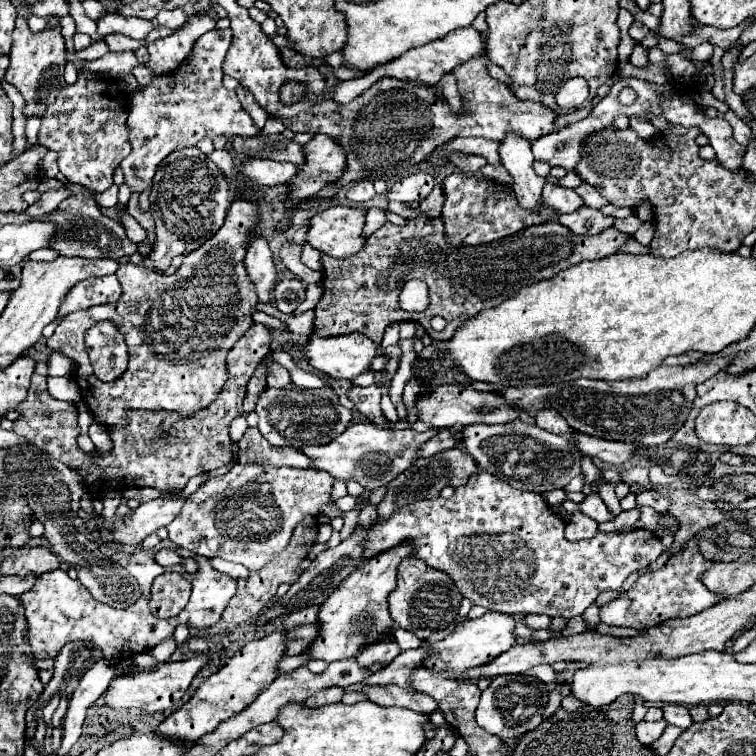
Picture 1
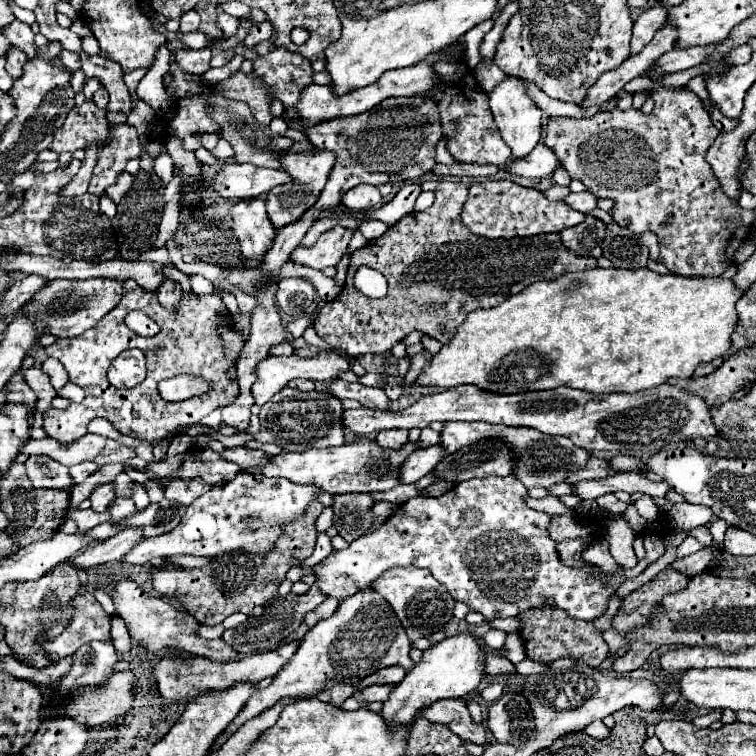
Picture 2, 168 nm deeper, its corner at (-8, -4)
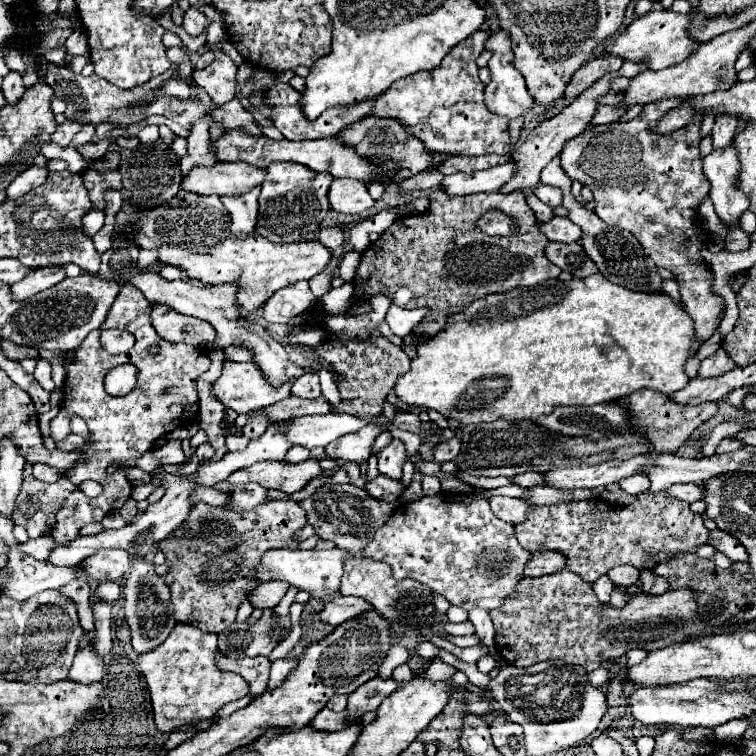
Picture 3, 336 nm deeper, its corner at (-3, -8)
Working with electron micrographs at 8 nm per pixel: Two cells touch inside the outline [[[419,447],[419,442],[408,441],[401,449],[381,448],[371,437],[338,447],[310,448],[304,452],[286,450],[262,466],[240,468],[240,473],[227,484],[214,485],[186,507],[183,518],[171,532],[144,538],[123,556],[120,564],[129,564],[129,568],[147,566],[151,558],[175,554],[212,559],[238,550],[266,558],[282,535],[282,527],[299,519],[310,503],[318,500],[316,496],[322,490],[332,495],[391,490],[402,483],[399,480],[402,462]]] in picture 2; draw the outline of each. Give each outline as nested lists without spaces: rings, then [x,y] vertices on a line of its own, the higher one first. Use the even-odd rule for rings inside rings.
[[[359,438],[343,446],[316,449],[310,448],[304,452],[286,450],[282,454],[272,457],[272,460],[255,466],[254,468],[240,468],[240,473],[261,474],[274,478],[286,478],[295,484],[314,484],[329,494],[339,493],[370,493],[391,490],[401,484],[399,480],[399,467],[407,456],[418,450],[420,443],[410,441],[401,449],[381,448],[375,438]]]
[[[237,473],[227,484],[214,485],[192,504],[186,507],[183,518],[171,530],[159,536],[144,538],[120,560],[121,566],[147,566],[151,558],[192,554],[212,559],[232,551],[248,551],[249,554],[266,558],[275,540],[282,535],[286,523],[299,519],[310,503],[318,498],[321,488],[314,484],[295,484],[286,478],[274,478],[261,474]]]

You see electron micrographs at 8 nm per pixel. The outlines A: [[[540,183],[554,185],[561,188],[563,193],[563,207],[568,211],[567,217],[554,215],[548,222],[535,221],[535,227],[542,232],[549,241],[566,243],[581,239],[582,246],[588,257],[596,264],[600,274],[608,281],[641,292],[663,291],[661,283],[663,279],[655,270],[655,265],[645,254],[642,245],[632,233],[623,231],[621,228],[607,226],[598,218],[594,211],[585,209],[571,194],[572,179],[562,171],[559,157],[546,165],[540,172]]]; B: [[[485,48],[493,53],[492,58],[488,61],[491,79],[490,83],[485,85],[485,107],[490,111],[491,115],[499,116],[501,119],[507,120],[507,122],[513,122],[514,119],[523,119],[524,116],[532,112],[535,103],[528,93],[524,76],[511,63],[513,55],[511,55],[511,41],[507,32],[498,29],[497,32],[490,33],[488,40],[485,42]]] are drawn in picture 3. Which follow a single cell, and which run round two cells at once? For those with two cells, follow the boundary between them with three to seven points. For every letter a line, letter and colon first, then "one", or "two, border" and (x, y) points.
A: two, border (566, 217), (569, 217), (580, 228), (581, 238)
B: one

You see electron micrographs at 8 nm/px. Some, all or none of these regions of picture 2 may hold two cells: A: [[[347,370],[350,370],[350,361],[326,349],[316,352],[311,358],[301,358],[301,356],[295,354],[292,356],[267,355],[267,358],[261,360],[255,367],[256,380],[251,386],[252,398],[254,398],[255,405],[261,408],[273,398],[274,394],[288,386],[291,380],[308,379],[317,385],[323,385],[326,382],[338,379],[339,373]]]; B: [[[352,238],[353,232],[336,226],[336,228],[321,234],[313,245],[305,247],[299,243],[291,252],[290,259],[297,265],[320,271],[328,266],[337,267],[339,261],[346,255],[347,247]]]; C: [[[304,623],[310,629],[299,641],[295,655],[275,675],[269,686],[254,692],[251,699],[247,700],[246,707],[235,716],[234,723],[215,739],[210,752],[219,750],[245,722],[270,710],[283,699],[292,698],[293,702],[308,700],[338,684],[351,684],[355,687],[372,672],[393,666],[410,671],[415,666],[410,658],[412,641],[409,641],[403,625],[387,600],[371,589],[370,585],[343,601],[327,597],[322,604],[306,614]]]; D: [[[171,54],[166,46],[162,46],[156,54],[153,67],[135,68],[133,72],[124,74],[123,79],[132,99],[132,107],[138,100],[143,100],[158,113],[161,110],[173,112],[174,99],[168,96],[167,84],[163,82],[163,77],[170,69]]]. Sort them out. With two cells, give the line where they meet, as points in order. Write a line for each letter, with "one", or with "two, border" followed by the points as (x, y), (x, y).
A: one
B: one
C: two, border (342, 601), (330, 616), (319, 620), (310, 628)
D: two, border (150, 70), (137, 83), (135, 93), (140, 99)

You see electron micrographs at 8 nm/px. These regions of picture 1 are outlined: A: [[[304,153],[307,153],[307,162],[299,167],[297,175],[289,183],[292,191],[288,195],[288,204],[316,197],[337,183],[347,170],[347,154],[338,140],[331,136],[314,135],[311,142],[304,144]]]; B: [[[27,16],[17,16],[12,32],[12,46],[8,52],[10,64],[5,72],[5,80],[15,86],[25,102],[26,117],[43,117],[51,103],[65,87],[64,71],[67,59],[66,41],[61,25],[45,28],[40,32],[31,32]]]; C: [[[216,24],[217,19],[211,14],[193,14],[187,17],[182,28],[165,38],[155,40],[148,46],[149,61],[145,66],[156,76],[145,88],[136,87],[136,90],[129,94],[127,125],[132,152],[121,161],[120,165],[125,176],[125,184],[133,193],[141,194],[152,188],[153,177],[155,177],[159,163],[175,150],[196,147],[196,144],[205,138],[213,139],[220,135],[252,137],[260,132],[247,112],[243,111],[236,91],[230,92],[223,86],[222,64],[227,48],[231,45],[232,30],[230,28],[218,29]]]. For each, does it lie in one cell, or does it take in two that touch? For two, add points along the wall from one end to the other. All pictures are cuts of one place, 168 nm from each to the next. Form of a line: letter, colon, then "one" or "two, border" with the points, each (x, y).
A: one
B: one
C: two, border (216, 27), (203, 33), (194, 42), (189, 55), (180, 66), (166, 74), (156, 75)

